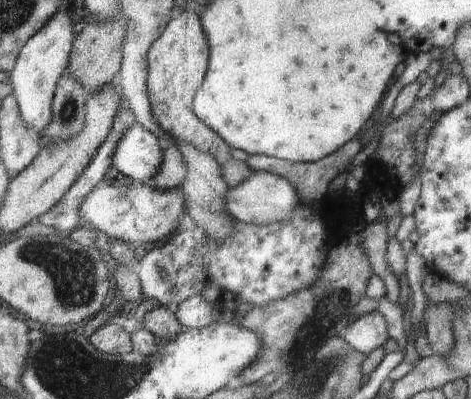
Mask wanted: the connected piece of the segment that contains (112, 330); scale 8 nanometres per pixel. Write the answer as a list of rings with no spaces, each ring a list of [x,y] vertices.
[[[117,319],[110,324],[102,325],[88,340],[93,347],[105,353],[124,354],[134,349],[131,334],[123,329]]]

